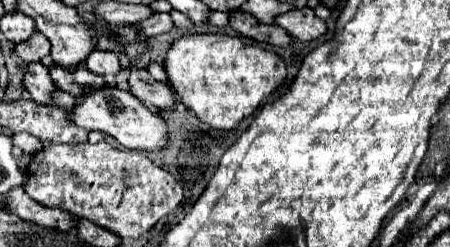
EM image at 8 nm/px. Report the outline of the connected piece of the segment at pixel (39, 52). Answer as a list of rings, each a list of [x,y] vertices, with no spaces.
[[[36,33],[28,41],[16,45],[16,55],[28,63],[42,61],[46,55],[50,55],[50,41],[46,41],[46,37],[42,37],[42,33]]]

